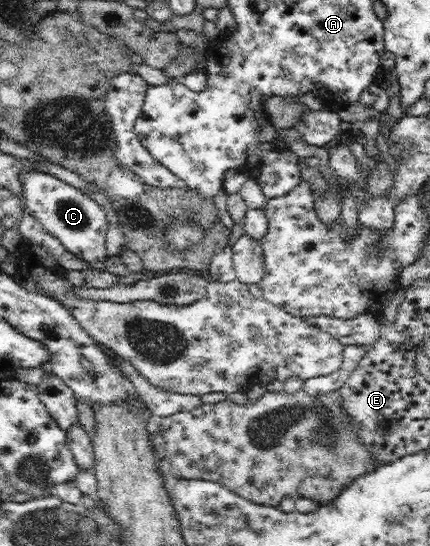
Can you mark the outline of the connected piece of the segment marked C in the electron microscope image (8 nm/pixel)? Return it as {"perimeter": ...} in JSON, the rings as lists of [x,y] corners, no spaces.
{"perimeter":[[[26,166],[19,171],[19,180],[22,184],[25,207],[29,209],[30,214],[35,217],[39,225],[58,238],[70,253],[86,261],[95,271],[102,271],[108,259],[105,245],[111,221],[104,209],[81,190],[54,175],[42,170],[26,171],[28,171]]]}

